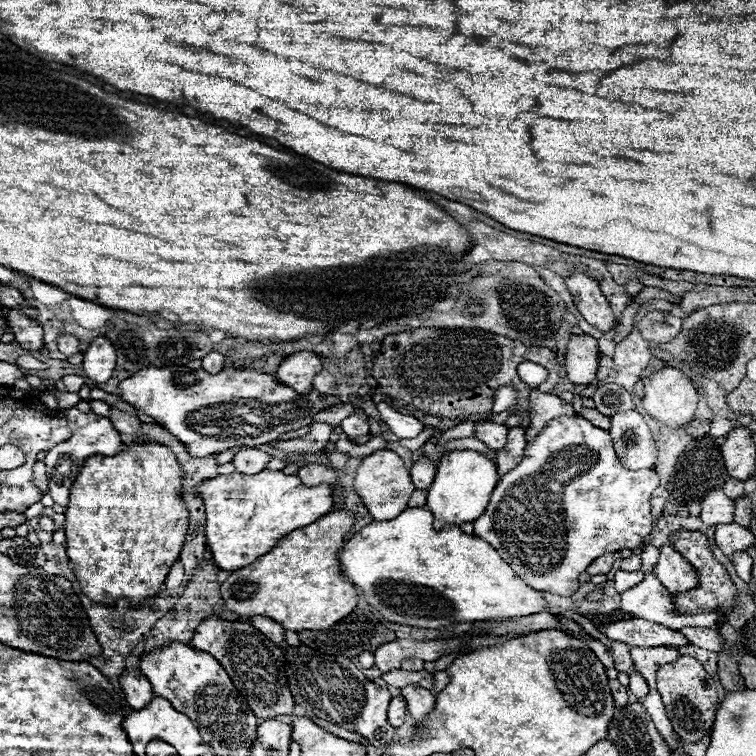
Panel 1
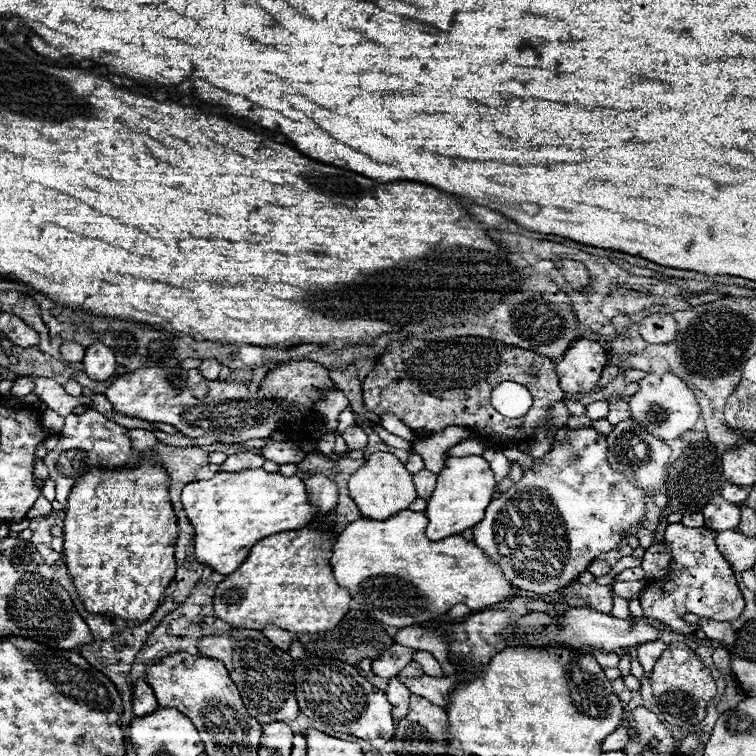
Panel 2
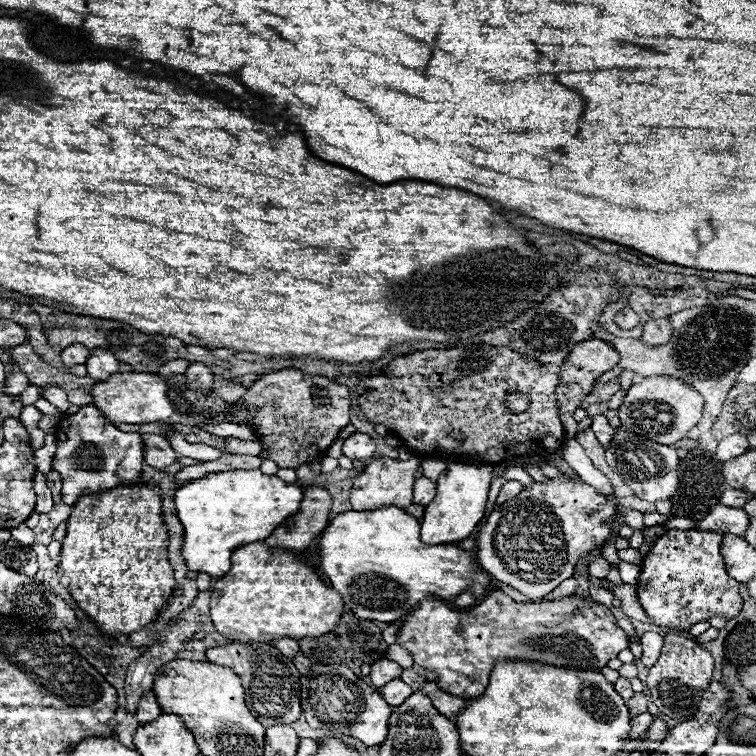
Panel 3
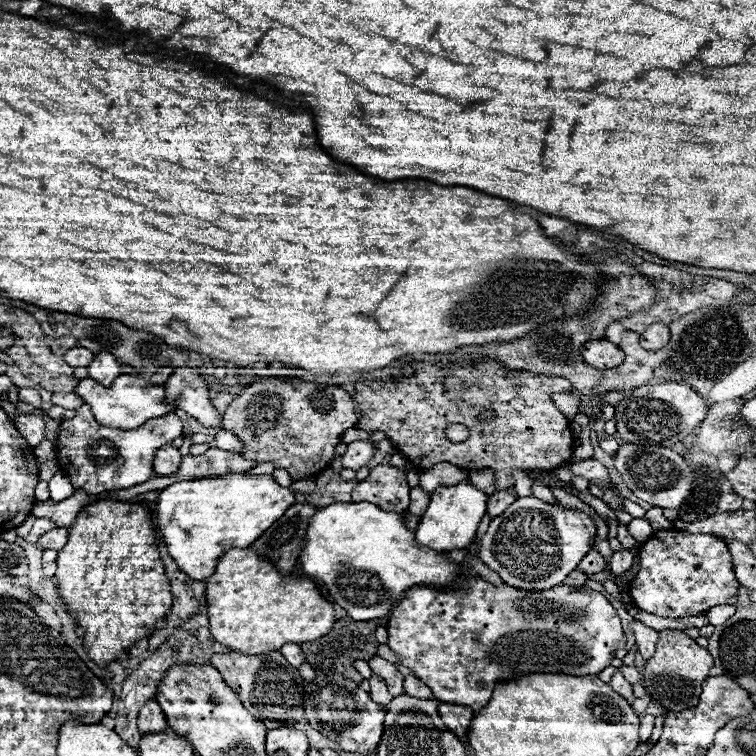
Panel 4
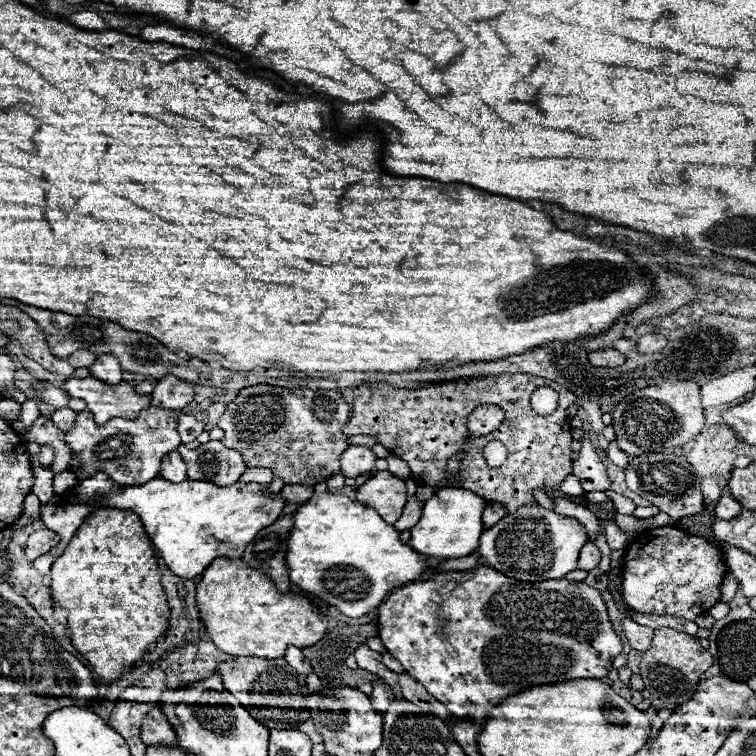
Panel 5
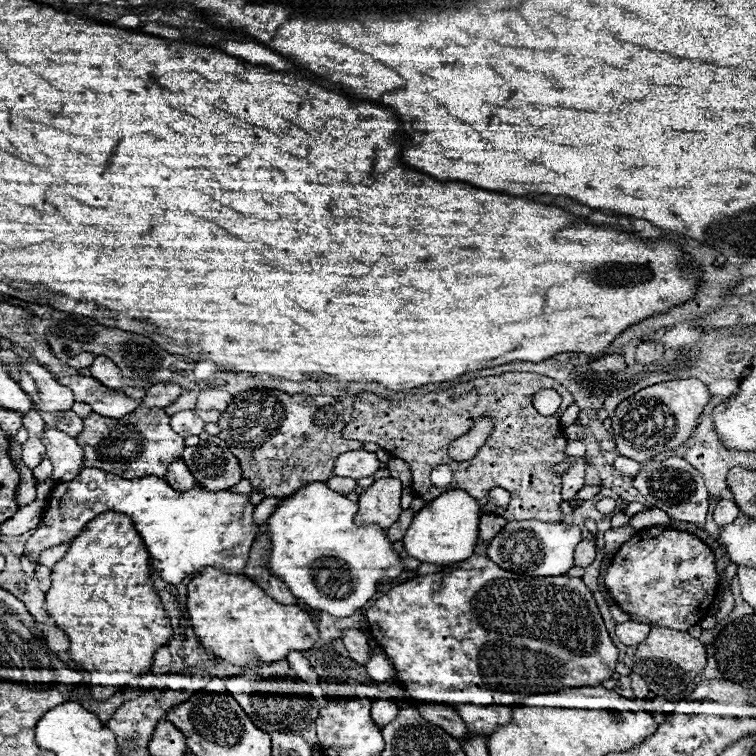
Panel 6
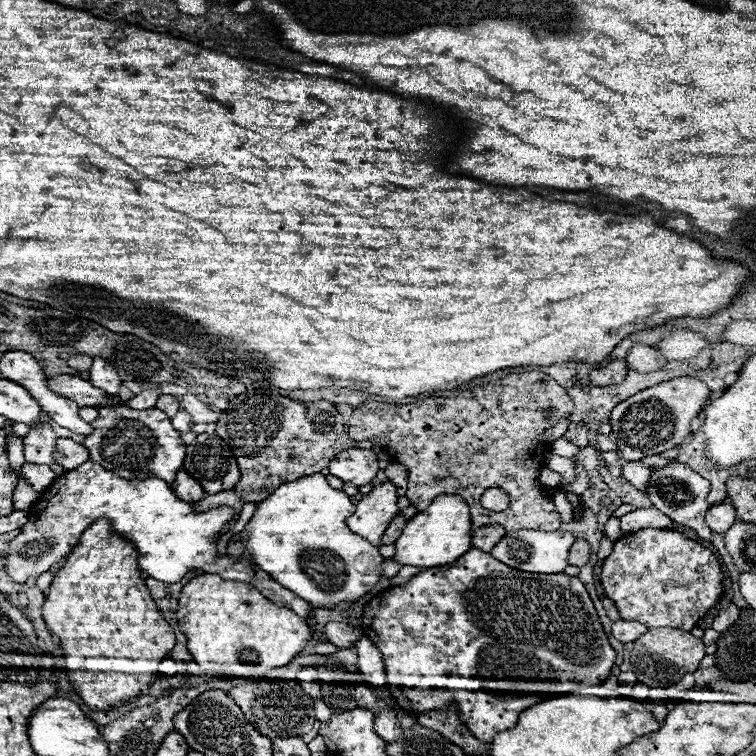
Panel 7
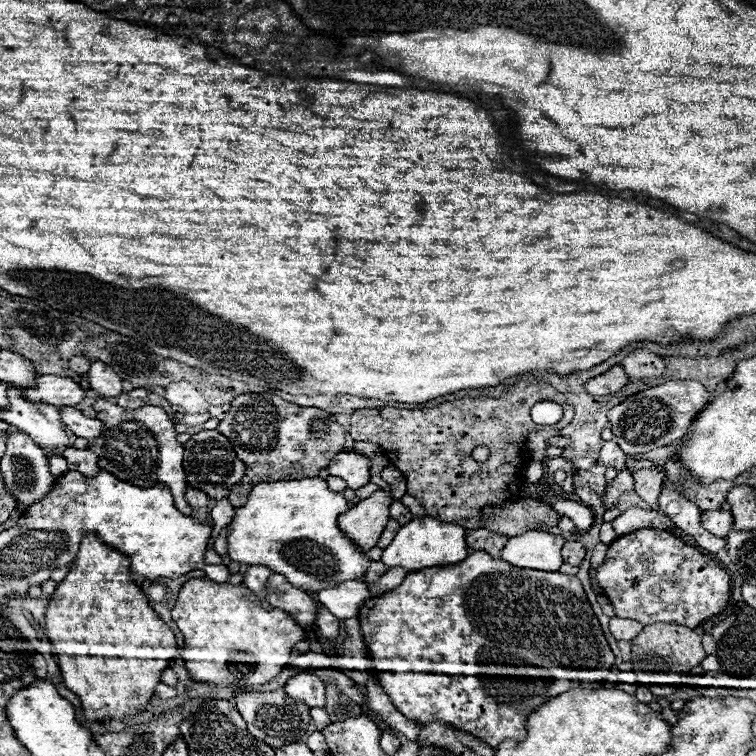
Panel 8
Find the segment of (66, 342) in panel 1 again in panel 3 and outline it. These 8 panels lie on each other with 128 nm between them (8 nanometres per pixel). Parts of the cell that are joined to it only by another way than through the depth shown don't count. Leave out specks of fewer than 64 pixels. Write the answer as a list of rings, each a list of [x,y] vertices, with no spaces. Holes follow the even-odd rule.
[[[72,344],[72,346],[66,346],[66,348],[62,350],[62,362],[64,362],[66,366],[86,364],[88,356],[90,356],[90,350],[88,350],[86,346],[82,346],[82,344]]]

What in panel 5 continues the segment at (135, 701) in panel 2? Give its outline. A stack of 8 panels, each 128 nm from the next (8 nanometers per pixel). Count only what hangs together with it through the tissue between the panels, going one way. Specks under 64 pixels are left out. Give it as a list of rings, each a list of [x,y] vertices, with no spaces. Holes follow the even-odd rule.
[[[160,708],[150,710],[150,716],[146,716],[142,724],[142,742],[146,746],[168,746],[178,748],[178,738],[166,716]]]

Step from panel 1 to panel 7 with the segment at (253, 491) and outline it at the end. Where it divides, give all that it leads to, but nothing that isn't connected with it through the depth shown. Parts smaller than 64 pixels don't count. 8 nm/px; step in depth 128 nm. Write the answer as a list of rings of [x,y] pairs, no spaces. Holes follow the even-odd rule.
[[[88,460],[76,470],[58,476],[28,510],[28,522],[20,528],[20,534],[8,542],[4,554],[6,574],[16,584],[24,584],[30,576],[38,578],[74,550],[82,532],[94,520],[108,518],[112,530],[136,546],[140,570],[154,580],[174,584],[180,582],[186,572],[202,570],[218,574],[224,580],[250,582],[254,578],[252,564],[246,560],[232,560],[230,556],[220,558],[214,544],[218,530],[234,516],[236,512],[230,506],[198,514],[192,510],[192,504],[180,500],[164,480],[122,480],[114,472]]]

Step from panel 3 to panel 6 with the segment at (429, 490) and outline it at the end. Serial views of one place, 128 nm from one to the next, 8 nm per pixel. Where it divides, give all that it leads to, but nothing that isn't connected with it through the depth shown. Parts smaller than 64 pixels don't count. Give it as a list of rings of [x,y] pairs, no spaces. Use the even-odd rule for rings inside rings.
[[[402,510],[398,522],[394,522],[394,524],[386,530],[386,538],[388,538],[390,542],[402,540],[404,534],[406,534],[406,530],[408,530],[408,526],[410,526],[410,522],[412,522],[412,518],[414,518],[414,514],[412,514],[410,510]]]

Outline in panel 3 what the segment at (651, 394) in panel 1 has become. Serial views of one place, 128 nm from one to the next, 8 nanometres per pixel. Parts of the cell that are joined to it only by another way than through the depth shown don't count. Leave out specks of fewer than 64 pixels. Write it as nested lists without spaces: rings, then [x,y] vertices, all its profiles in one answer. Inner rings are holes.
[[[650,376],[644,378],[640,384],[628,388],[624,402],[618,408],[618,418],[622,422],[620,428],[644,436],[652,442],[672,446],[674,442],[682,440],[702,418],[704,398],[682,380],[674,376]]]

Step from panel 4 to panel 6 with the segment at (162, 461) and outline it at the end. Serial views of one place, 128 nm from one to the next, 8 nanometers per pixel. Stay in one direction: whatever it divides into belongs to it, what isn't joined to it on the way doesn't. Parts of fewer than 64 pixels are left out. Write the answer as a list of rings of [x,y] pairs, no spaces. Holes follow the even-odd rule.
[[[174,460],[174,464],[170,464],[168,474],[166,474],[166,482],[178,492],[186,492],[186,490],[198,488],[198,482],[194,480],[194,476],[190,476],[190,472],[182,464],[182,460]]]

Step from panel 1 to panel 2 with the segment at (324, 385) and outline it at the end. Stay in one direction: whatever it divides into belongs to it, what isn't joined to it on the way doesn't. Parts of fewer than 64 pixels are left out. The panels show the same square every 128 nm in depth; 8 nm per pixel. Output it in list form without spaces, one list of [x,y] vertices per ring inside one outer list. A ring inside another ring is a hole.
[[[330,390],[324,400],[316,402],[316,410],[324,418],[324,426],[328,432],[334,432],[338,426],[338,414],[348,406],[346,396],[340,390]],[[268,440],[262,448],[258,448],[258,454],[264,456],[266,460],[274,460],[278,464],[298,464],[306,458],[306,452],[302,452],[296,444],[276,442],[276,440]]]

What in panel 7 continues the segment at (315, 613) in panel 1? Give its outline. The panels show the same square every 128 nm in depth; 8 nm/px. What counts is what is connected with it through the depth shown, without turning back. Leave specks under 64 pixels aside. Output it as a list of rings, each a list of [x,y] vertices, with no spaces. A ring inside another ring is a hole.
[[[216,574],[196,576],[182,588],[176,616],[180,630],[186,634],[188,650],[194,656],[193,662],[202,670],[214,672],[215,677],[226,677],[224,666],[234,664],[258,664],[260,668],[264,666],[264,670],[270,670],[274,666],[286,666],[312,640],[310,626],[294,616],[294,612],[270,604],[270,600],[266,600],[252,584],[228,582]]]

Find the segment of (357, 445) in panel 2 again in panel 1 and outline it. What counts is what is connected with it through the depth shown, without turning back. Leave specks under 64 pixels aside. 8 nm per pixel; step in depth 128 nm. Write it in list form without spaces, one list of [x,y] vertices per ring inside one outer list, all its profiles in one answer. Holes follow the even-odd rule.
[[[358,410],[354,416],[348,416],[342,420],[342,428],[350,438],[360,438],[368,434],[368,416]]]

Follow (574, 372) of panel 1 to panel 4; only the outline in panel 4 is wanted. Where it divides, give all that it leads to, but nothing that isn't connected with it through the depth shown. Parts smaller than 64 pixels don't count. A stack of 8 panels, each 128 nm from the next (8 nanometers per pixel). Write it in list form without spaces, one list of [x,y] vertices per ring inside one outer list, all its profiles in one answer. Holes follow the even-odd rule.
[[[594,340],[582,348],[582,358],[594,368],[610,370],[624,362],[624,352],[608,340]],[[554,394],[552,402],[558,404],[558,408],[568,416],[568,420],[572,422],[572,418],[578,414],[580,408],[580,400],[576,400],[576,396],[572,394]]]

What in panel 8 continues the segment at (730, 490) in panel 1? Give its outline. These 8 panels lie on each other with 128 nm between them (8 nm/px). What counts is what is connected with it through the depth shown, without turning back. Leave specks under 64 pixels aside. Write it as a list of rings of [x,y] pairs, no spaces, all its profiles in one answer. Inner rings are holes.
[[[728,510],[702,512],[702,526],[718,538],[726,538],[732,530],[732,514]]]

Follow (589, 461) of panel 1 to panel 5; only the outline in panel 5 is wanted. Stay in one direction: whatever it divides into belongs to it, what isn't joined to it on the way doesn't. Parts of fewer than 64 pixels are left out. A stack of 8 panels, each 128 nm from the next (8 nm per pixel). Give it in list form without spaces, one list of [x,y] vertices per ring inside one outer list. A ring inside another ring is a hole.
[[[530,506],[504,516],[494,528],[484,530],[480,536],[478,552],[492,568],[510,578],[522,582],[540,582],[552,578],[558,580],[576,570],[578,552],[586,542],[586,528],[578,520],[560,516],[542,506]]]

